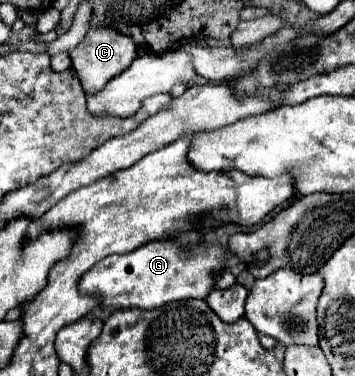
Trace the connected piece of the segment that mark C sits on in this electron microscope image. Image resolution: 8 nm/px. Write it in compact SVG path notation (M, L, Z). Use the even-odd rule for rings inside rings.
M90 29L84 37L84 41L72 49L70 53L72 59L72 69L78 73L82 87L88 93L96 93L100 91L112 77L116 77L118 73L122 73L126 67L130 67L130 63L136 59L136 43L132 37L122 35L114 29Z

